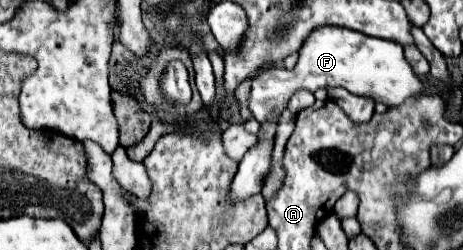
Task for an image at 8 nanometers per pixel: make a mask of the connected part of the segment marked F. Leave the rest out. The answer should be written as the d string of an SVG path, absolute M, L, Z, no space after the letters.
M315 29L307 39L307 45L299 51L295 69L287 71L283 67L273 67L253 79L249 109L253 117L263 123L273 115L281 115L293 93L301 89L315 93L325 85L345 87L355 95L369 97L387 107L399 107L409 97L423 95L429 89L429 85L425 85L407 63L399 43L355 33L351 29Z

